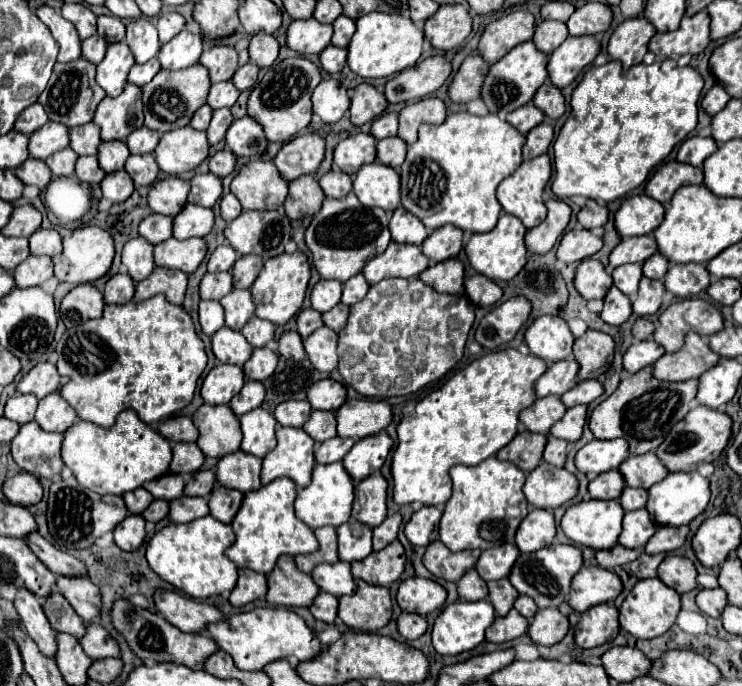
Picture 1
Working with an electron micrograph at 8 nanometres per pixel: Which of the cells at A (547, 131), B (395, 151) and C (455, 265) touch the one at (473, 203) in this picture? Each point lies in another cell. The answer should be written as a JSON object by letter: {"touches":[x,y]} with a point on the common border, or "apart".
{"A":{"touches":[522,148]},"B":{"touches":[404,159]},"C":"apart"}

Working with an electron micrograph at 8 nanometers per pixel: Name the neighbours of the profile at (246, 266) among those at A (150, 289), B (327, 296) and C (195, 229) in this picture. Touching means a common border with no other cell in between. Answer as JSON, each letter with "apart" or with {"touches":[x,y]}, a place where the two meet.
{"A":"apart","B":"apart","C":"apart"}

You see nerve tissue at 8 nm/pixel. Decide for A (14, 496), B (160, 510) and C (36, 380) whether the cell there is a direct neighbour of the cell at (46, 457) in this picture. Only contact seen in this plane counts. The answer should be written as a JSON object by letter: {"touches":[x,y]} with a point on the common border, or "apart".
{"A":{"touches":[30,473]},"B":"apart","C":"apart"}

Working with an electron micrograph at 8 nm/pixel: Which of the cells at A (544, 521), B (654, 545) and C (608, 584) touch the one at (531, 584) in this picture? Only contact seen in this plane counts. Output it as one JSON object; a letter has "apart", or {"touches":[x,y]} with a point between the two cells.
{"A":{"touches":[537,550]},"B":"apart","C":{"touches":[570,583]}}

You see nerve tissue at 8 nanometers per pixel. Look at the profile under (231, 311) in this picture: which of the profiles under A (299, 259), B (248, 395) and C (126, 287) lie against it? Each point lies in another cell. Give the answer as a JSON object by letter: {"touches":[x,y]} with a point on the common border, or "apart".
{"A":{"touches":[252,300]},"B":"apart","C":"apart"}

